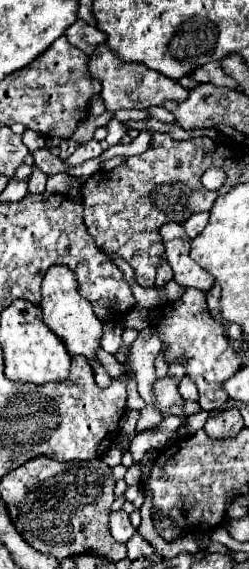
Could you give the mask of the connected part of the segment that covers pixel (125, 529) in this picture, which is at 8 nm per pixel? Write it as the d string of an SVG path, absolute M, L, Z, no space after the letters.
M123 511L111 513L109 527L111 527L111 535L113 535L115 541L119 541L119 543L127 543L127 541L133 537L133 533L137 531L137 529L131 525L129 515L125 515Z

